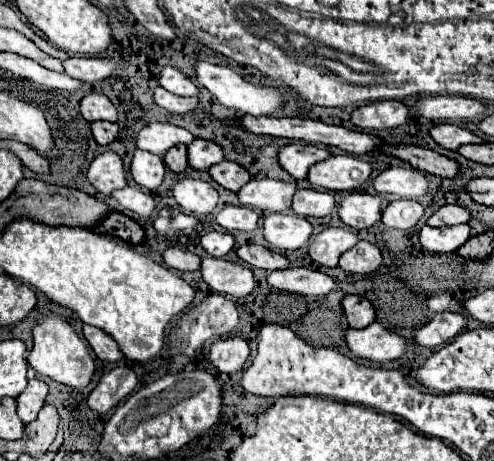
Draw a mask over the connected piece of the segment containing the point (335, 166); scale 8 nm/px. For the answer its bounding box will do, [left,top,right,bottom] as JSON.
[307,155,371,191]

